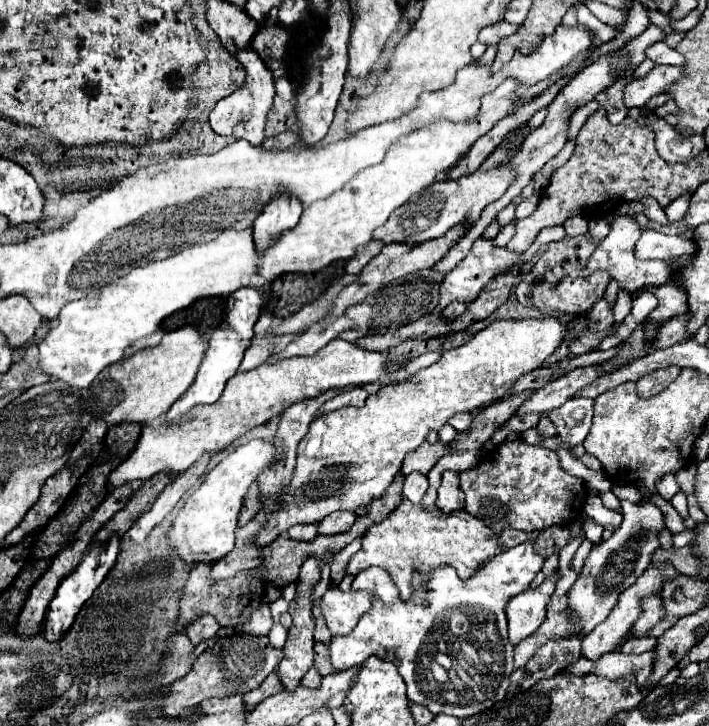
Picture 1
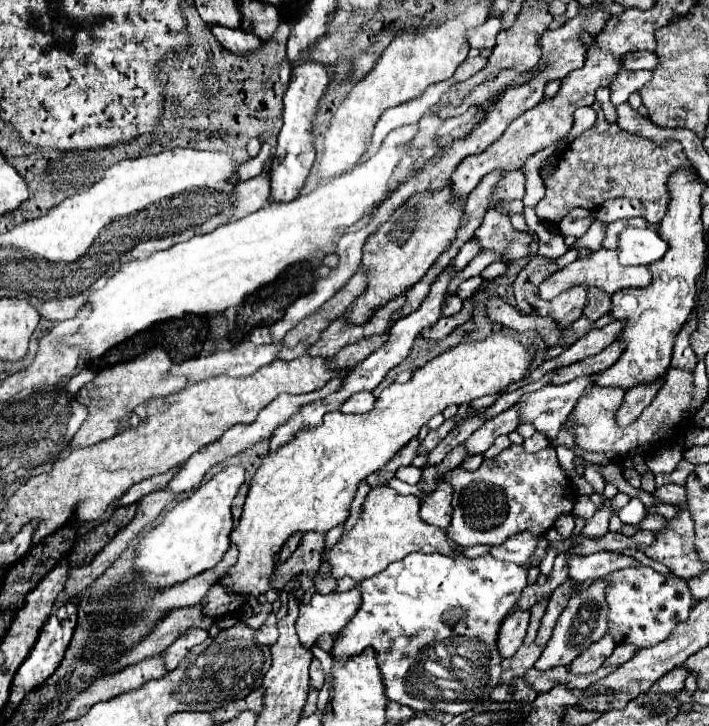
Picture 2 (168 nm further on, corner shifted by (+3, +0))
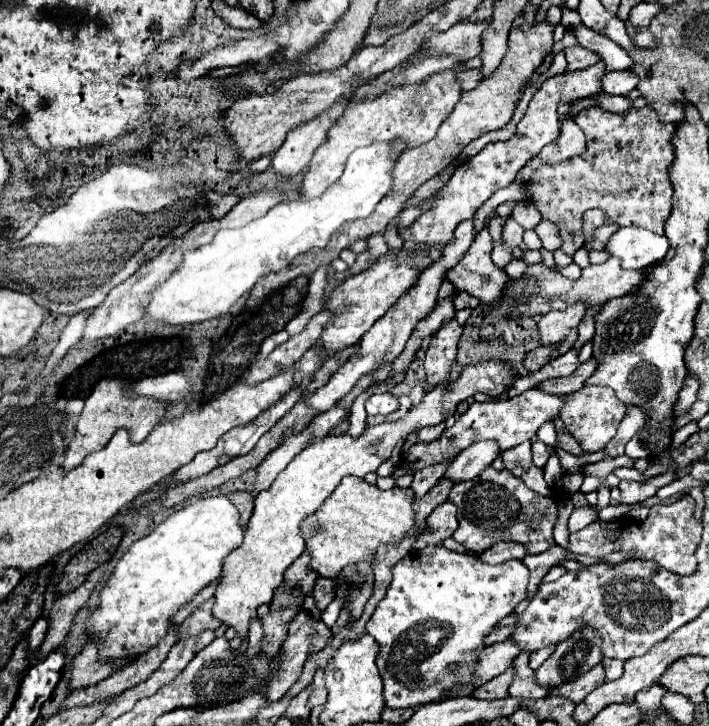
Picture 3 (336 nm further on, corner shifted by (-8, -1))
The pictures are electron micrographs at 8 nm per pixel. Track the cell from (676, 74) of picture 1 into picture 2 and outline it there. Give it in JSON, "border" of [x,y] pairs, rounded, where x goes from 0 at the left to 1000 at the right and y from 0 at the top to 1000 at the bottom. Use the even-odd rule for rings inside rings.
{"border":[[[876,95],[876,101],[870,101],[870,112],[865,112],[865,117],[859,117],[862,142],[867,147],[882,142],[887,136],[887,131],[896,128],[898,123],[904,123],[915,109],[918,109],[915,98],[882,98],[882,95]]]}

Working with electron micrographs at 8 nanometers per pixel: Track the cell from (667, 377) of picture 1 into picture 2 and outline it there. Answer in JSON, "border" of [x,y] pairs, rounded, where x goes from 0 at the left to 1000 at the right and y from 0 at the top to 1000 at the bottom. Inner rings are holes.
{"border":[[[927,525],[927,528],[918,528],[918,530],[901,530],[901,533],[890,533],[884,541],[882,541],[882,550],[870,566],[870,585],[882,588],[882,585],[890,585],[901,572],[904,566],[921,552],[924,541],[929,539],[935,525]]]}

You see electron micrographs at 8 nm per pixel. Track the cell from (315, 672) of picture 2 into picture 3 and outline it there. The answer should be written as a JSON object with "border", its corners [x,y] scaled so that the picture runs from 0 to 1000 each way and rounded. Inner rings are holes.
{"border":[[[449,920],[446,928],[443,928],[443,953],[434,961],[434,975],[457,970],[460,961],[463,961],[463,950],[460,950],[460,942],[457,942],[457,923]]]}

